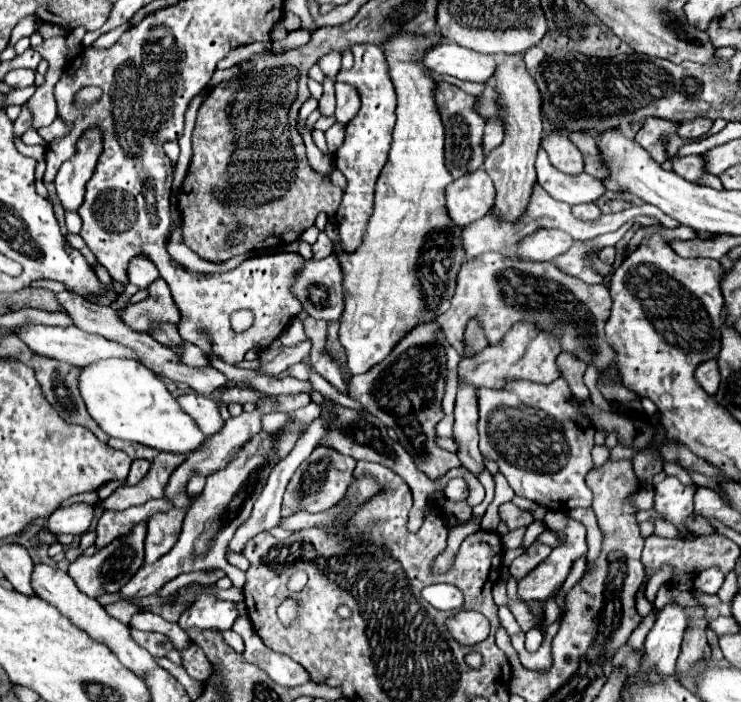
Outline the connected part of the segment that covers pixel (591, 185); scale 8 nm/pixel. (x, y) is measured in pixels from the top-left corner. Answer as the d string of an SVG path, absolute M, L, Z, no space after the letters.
M538 150L536 172L538 172L538 184L550 196L554 196L554 200L562 200L570 206L584 204L584 202L596 202L606 192L602 180L586 172L578 176L566 176L560 170L556 170L548 160L546 150Z

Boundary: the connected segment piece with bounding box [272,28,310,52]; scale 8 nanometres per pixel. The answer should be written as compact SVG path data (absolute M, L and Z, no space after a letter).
M296 30L287 36L284 40L280 40L280 42L272 42L272 50L274 52L282 52L282 50L290 50L294 48L300 48L304 44L309 42L308 30Z

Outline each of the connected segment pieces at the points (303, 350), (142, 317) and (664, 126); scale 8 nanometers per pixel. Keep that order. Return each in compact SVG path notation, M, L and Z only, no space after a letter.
M310 340L294 346L294 348L286 348L286 346L270 346L266 350L260 352L260 372L264 376L278 376L280 372L284 372L288 366L302 362L308 354L310 354Z
M158 278L148 288L146 300L126 306L124 310L118 310L118 316L128 328L144 334L150 334L152 330L160 328L164 322L170 322L174 326L180 324L180 310L176 308L170 288L168 284L164 284L162 278Z
M648 118L642 130L634 136L634 140L656 160L658 164L666 162L668 156L674 156L680 146L686 144L684 138L676 134L676 124L668 120Z

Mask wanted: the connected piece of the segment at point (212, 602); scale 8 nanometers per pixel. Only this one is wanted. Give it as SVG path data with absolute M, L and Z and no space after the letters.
M204 586L198 600L182 614L178 624L182 628L230 630L236 618L238 618L236 604L220 600L216 594L210 592L208 586Z

